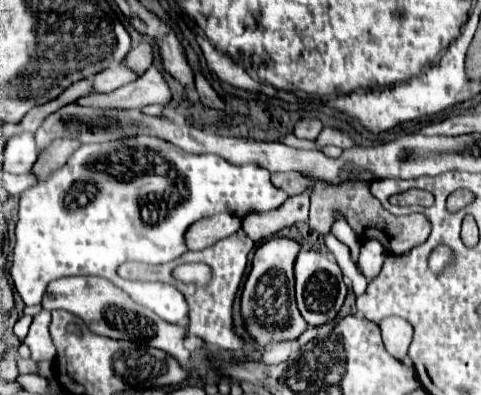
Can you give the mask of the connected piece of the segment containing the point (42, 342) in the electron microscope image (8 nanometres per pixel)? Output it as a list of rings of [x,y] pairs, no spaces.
[[[42,309],[34,317],[34,321],[30,325],[30,331],[22,341],[30,347],[32,359],[54,359],[56,357],[56,347],[52,343],[48,327],[50,327],[50,311]]]

